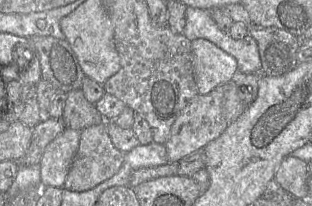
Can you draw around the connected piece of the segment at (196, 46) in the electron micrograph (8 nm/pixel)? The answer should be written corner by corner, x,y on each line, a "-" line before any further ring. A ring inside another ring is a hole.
207,39
192,41
192,55
194,78
200,94
210,93
238,73
237,60

